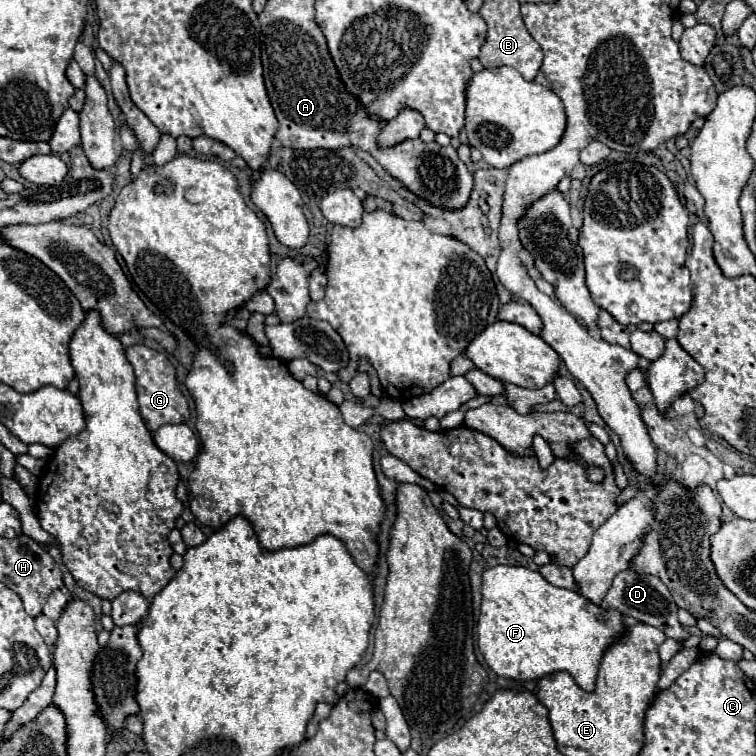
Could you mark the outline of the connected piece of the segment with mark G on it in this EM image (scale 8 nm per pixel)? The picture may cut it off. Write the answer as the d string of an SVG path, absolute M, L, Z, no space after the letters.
M135 344L131 348L125 350L125 356L129 360L129 364L135 370L137 376L137 396L139 396L139 412L145 420L145 426L155 432L157 428L165 426L165 424L181 424L187 422L191 412L189 412L189 404L187 398L183 396L183 392L177 386L177 376L175 376L175 366L169 362L169 358L165 354L159 354L157 350L151 350L143 344Z

